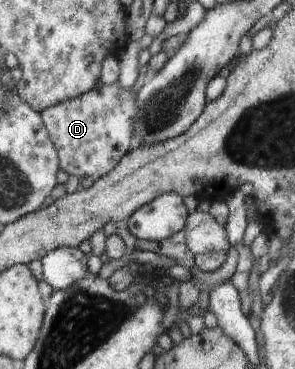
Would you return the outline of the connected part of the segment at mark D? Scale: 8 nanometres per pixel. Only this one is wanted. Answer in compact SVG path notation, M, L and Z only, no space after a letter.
M102 81L90 92L60 102L42 112L51 141L59 150L64 173L94 179L114 171L119 161L135 146L135 119L138 115L136 96L131 88L122 89L118 82L106 85Z

